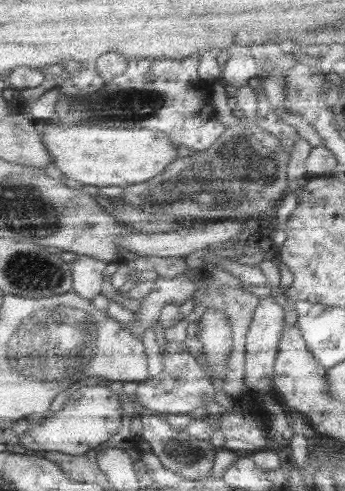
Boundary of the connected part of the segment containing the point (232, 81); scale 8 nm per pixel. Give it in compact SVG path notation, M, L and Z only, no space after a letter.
M245 46L235 48L229 52L229 62L223 66L223 84L225 86L235 86L235 88L245 88L251 86L253 78L259 78L259 66L249 54Z

